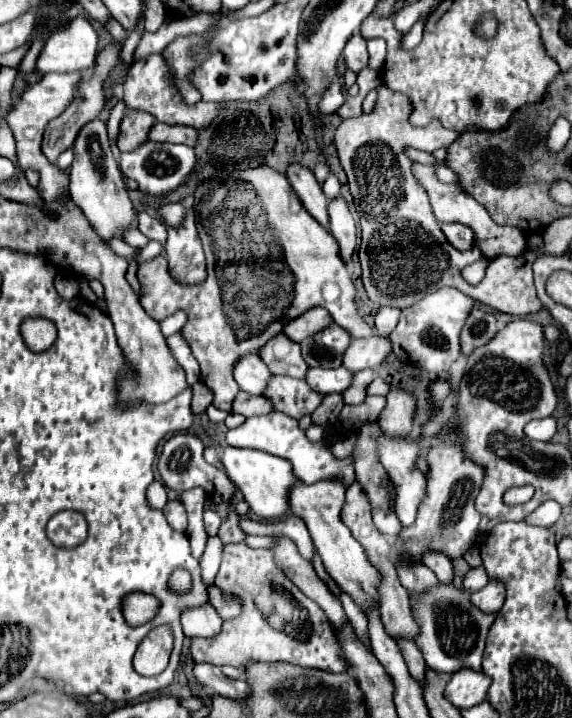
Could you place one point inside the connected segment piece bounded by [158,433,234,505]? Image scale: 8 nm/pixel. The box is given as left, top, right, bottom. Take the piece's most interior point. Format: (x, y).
(181, 465)

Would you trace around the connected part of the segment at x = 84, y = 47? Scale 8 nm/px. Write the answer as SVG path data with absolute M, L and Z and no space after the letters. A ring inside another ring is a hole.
M78 15L66 29L52 35L36 63L40 73L70 73L94 65L98 35L86 15Z

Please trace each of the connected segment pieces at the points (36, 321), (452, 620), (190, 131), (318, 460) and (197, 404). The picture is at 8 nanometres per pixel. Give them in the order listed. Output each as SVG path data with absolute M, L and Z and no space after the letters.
M28 317L22 323L22 337L24 343L34 351L46 351L52 347L52 343L56 341L56 333L58 333L53 322L42 317Z
M438 583L436 587L426 589L426 593L420 597L412 597L410 609L418 623L418 633L412 641L420 649L426 665L438 669L444 675L452 675L464 667L482 671L484 643L498 613L484 613L476 609L470 601L468 591L454 587L452 583Z
M156 123L150 131L150 141L160 141L160 143L182 143L182 145L194 147L196 139L198 139L198 131L188 125Z
M274 411L270 415L246 419L240 427L230 429L226 433L226 443L234 445L234 447L260 449L260 451L266 451L266 453L272 453L272 455L278 455L278 457L290 461L294 477L300 483L316 483L316 481L322 481L322 479L334 477L334 475L340 475L346 485L350 481L354 481L354 467L352 467L354 463L352 463L352 457L348 457L344 461L336 459L330 453L330 449L328 449L328 445L324 441L322 443L308 441L308 437L298 429L298 421L290 421L290 417L286 417L284 413L278 413L278 411Z
M198 381L192 387L192 413L204 413L208 409L208 405L212 403L212 393L210 389L206 389L206 385L202 385L202 381Z

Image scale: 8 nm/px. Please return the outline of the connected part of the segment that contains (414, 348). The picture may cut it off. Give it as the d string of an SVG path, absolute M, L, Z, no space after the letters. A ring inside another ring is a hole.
M442 287L412 307L406 307L402 311L400 323L392 331L390 339L394 345L394 355L408 365L414 365L422 371L430 373L444 373L448 367L460 357L460 331L470 317L470 311L474 307L474 299L460 293L458 289L452 287ZM410 357L414 361L410 361Z

